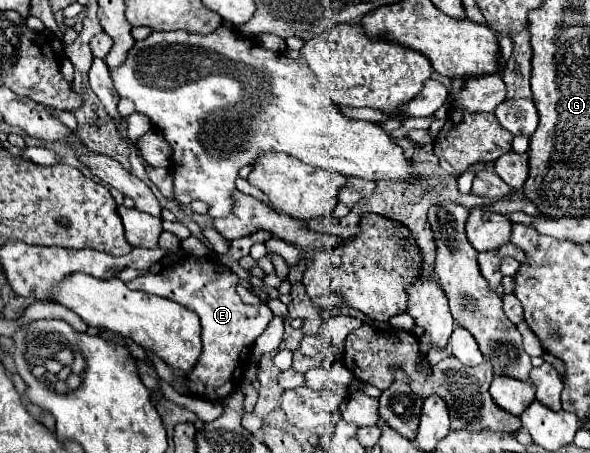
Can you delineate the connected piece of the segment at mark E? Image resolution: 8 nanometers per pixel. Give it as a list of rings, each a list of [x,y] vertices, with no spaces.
[[[186,256],[182,262],[174,264],[172,268],[164,268],[158,274],[142,274],[126,282],[128,288],[138,288],[148,294],[170,298],[178,304],[184,304],[200,316],[204,334],[202,356],[198,360],[198,366],[194,366],[188,374],[174,372],[180,392],[188,392],[206,400],[222,400],[232,392],[234,384],[240,386],[240,378],[244,376],[244,370],[250,364],[252,344],[266,330],[274,314],[266,304],[244,304],[242,298],[236,294],[236,284],[238,276],[228,266],[220,264],[218,260],[196,256]]]

